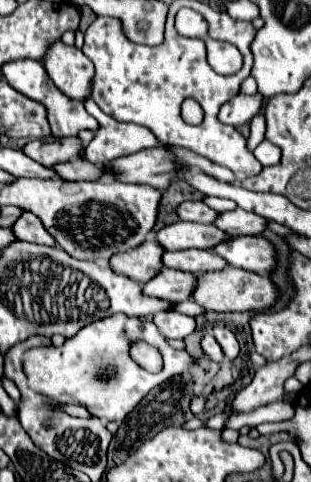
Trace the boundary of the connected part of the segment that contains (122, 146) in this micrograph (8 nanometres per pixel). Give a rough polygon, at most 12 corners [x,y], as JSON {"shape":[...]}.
{"shape":[[87,98],[97,122],[83,160],[105,164],[163,146],[145,126],[117,122]]}

